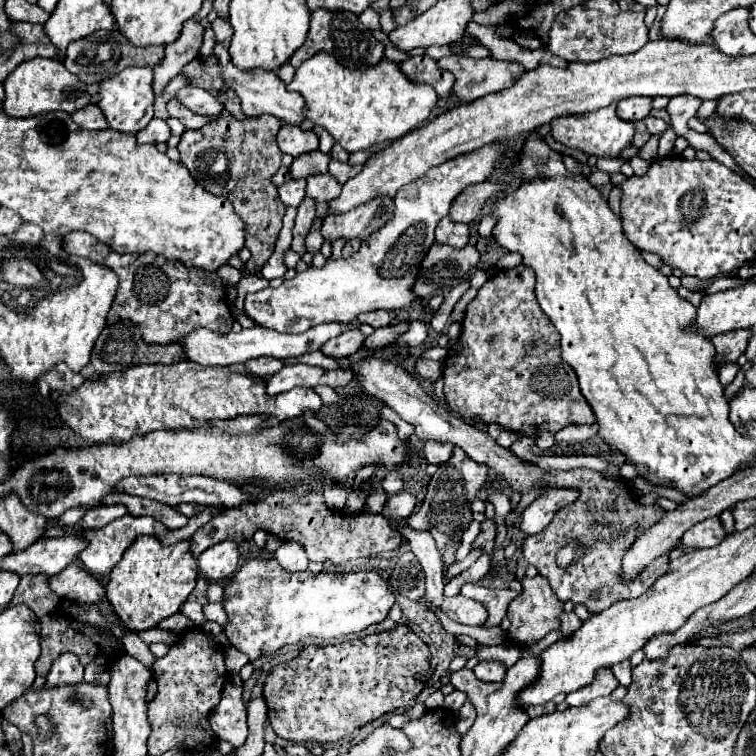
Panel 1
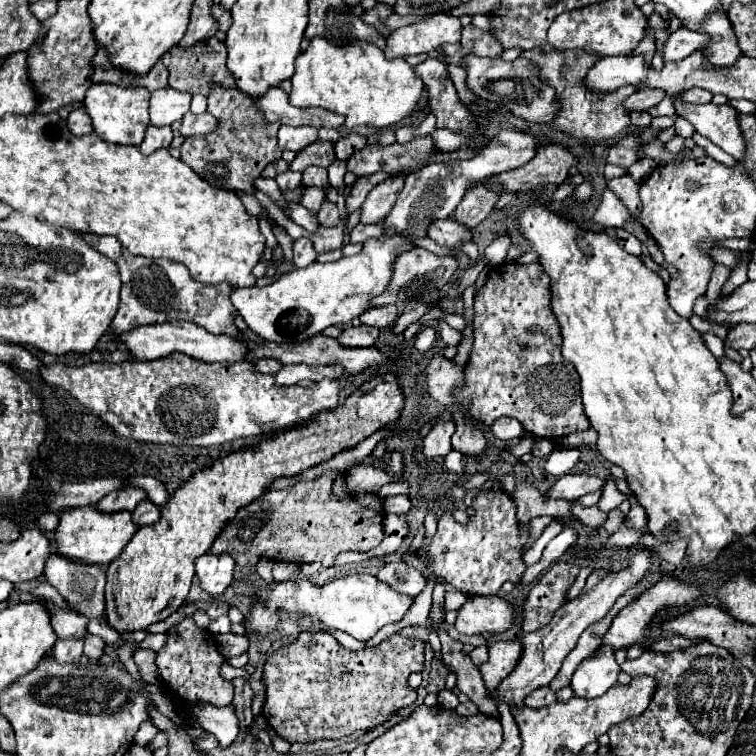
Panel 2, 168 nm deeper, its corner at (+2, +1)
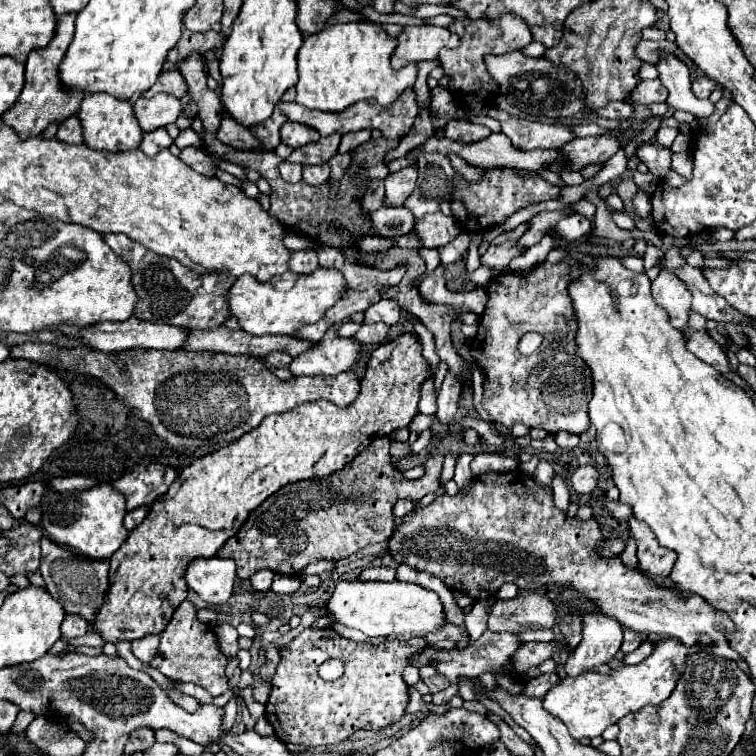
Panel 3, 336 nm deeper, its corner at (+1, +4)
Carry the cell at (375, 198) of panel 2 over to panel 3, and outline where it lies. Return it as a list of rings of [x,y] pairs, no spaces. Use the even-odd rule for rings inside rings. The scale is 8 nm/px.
[[[412,164],[398,172],[388,174],[386,182],[386,206],[402,206],[412,194],[418,178],[418,166]]]

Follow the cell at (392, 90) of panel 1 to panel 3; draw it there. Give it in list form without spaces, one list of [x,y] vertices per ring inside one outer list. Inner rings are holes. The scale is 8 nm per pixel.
[[[348,22],[326,26],[322,32],[304,40],[298,50],[298,74],[296,102],[310,110],[342,112],[348,106],[376,98],[380,106],[390,106],[406,88],[416,82],[416,66],[402,70],[390,68],[390,56],[398,40],[386,34],[380,24],[372,22]]]

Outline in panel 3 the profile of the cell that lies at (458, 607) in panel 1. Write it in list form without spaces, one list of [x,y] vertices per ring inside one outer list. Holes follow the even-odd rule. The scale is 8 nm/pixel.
[[[526,592],[512,600],[494,600],[488,612],[488,630],[526,632],[552,628],[556,602],[538,592]]]

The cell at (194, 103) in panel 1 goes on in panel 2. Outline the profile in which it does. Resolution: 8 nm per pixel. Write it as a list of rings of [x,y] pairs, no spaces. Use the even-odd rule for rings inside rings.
[[[163,87],[151,93],[151,125],[163,127],[163,125],[173,125],[175,121],[181,121],[181,117],[189,111],[191,107],[191,93],[177,91],[171,87]]]

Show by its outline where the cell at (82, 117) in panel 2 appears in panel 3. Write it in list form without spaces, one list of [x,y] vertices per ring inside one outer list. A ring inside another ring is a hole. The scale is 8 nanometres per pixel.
[[[70,116],[68,120],[64,120],[58,128],[56,138],[64,144],[82,144],[84,138],[82,138],[82,130],[80,130],[80,120],[76,116]]]

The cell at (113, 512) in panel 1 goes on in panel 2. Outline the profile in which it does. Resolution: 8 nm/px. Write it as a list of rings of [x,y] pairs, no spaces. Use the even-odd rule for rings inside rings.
[[[127,487],[127,489],[117,489],[115,493],[109,493],[99,501],[95,507],[101,513],[117,513],[117,511],[133,511],[143,499],[147,499],[147,493],[137,487]]]

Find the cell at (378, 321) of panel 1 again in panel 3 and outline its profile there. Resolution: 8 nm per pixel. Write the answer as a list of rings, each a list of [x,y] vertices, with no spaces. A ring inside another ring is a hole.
[[[380,300],[378,304],[370,306],[366,312],[364,324],[374,324],[374,322],[384,322],[388,326],[396,324],[400,320],[400,304],[396,300]]]

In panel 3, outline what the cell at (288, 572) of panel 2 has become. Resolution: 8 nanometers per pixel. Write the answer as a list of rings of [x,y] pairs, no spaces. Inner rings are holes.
[[[260,570],[260,572],[256,572],[256,574],[250,578],[252,590],[254,590],[254,592],[268,592],[268,590],[270,590],[270,584],[272,584],[272,578],[274,578],[274,574],[272,574],[270,570]]]

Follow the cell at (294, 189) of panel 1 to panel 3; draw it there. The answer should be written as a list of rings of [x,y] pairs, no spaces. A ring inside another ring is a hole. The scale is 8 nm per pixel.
[[[282,160],[278,170],[286,182],[300,182],[302,180],[302,166],[300,164],[292,164],[288,160]]]

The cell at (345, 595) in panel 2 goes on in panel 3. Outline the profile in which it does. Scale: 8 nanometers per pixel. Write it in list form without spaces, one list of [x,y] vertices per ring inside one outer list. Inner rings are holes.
[[[338,582],[330,602],[328,614],[334,616],[338,624],[356,628],[368,638],[386,636],[426,636],[436,634],[444,622],[444,606],[436,592],[426,590],[416,584],[404,582]]]

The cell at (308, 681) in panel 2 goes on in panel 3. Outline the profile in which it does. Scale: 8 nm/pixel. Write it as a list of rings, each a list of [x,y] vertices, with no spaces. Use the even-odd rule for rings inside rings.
[[[306,628],[298,638],[292,640],[288,648],[280,650],[280,664],[276,668],[276,674],[272,678],[272,692],[266,702],[266,720],[272,724],[276,736],[282,742],[294,742],[302,744],[306,748],[312,746],[328,746],[348,740],[356,730],[382,730],[394,722],[398,722],[408,706],[410,694],[408,686],[402,680],[402,670],[408,666],[408,658],[412,654],[418,654],[426,646],[424,638],[410,638],[410,640],[390,640],[388,644],[376,642],[376,640],[364,640],[354,642],[346,640],[340,634],[336,634],[332,628],[324,630],[312,630]],[[330,658],[338,658],[344,662],[344,676],[334,682],[326,682],[318,676],[318,666]]]

